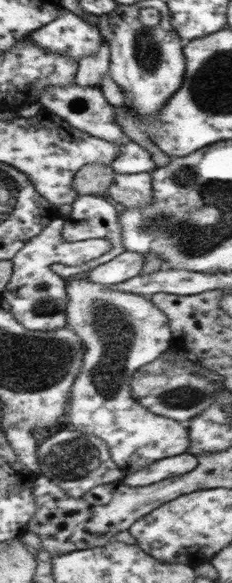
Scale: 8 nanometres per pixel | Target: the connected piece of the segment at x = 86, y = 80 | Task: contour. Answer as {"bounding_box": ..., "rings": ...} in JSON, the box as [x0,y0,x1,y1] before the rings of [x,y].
{"bounding_box":[74,43,110,90],"rings":[[[104,43],[96,53],[79,60],[74,82],[81,87],[90,86],[103,90],[101,79],[104,74],[108,74],[109,63],[110,48]]]}

